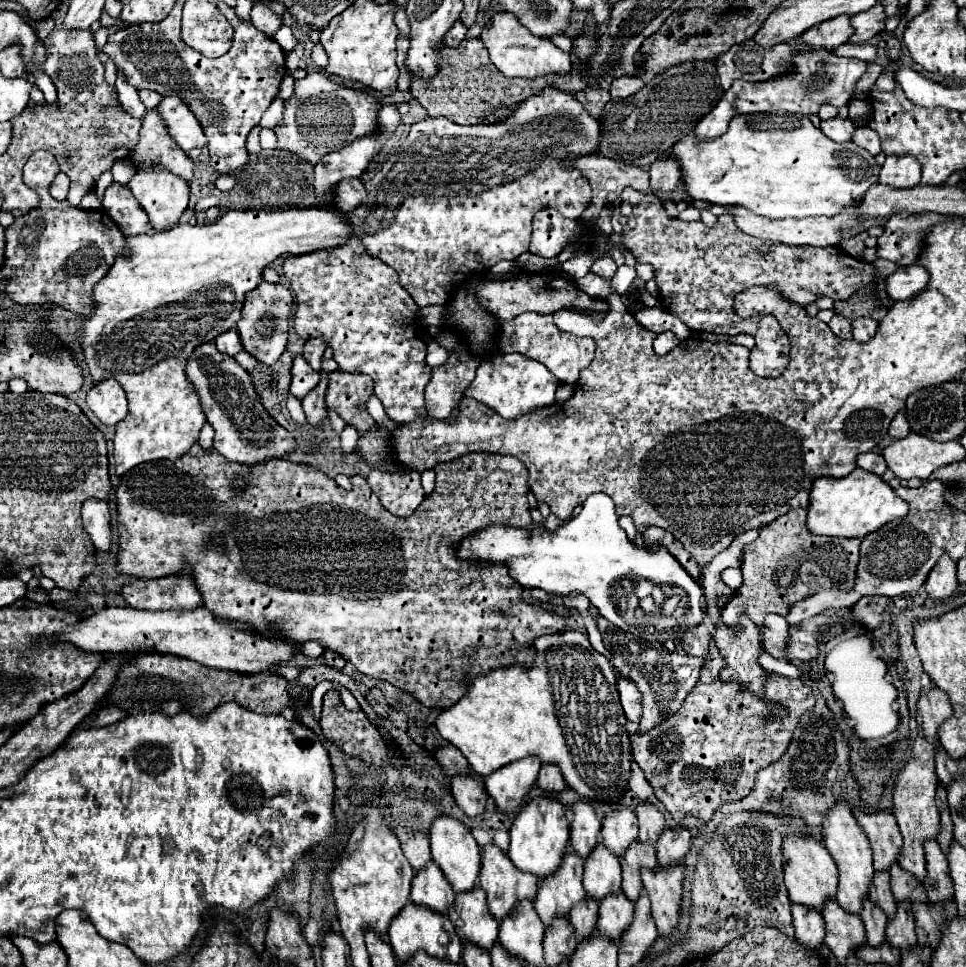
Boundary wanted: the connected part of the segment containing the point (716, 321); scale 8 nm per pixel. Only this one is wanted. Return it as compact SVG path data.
M626 189L622 199L632 203L636 219L636 227L624 233L624 245L628 245L636 261L654 265L654 281L660 287L664 307L694 331L752 335L756 345L750 351L750 369L760 377L780 377L784 373L790 341L773 315L750 317L748 321L736 317L732 303L740 291L752 285L778 285L784 297L806 307L822 295L834 301L848 299L876 275L870 263L844 255L838 247L794 247L748 237L736 229L730 213L720 215L718 223L708 229L702 221L686 223L668 217L654 195Z

